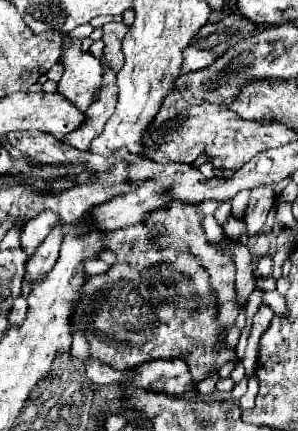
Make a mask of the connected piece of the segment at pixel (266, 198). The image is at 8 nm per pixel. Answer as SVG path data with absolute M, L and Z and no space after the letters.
M275 185L269 187L257 187L249 195L249 205L245 209L245 227L247 235L257 235L261 233L267 213L273 207L273 189Z

